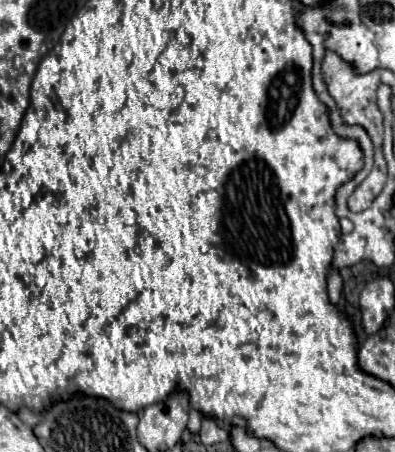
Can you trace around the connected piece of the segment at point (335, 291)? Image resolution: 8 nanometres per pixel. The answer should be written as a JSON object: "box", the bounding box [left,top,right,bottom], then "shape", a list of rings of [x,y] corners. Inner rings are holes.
{"box":[327,270,343,304],"shape":[[[333,270],[329,274],[329,286],[327,288],[329,288],[329,300],[333,304],[337,304],[339,296],[341,296],[341,288],[343,288],[343,278],[341,278],[341,274],[337,270]]]}

